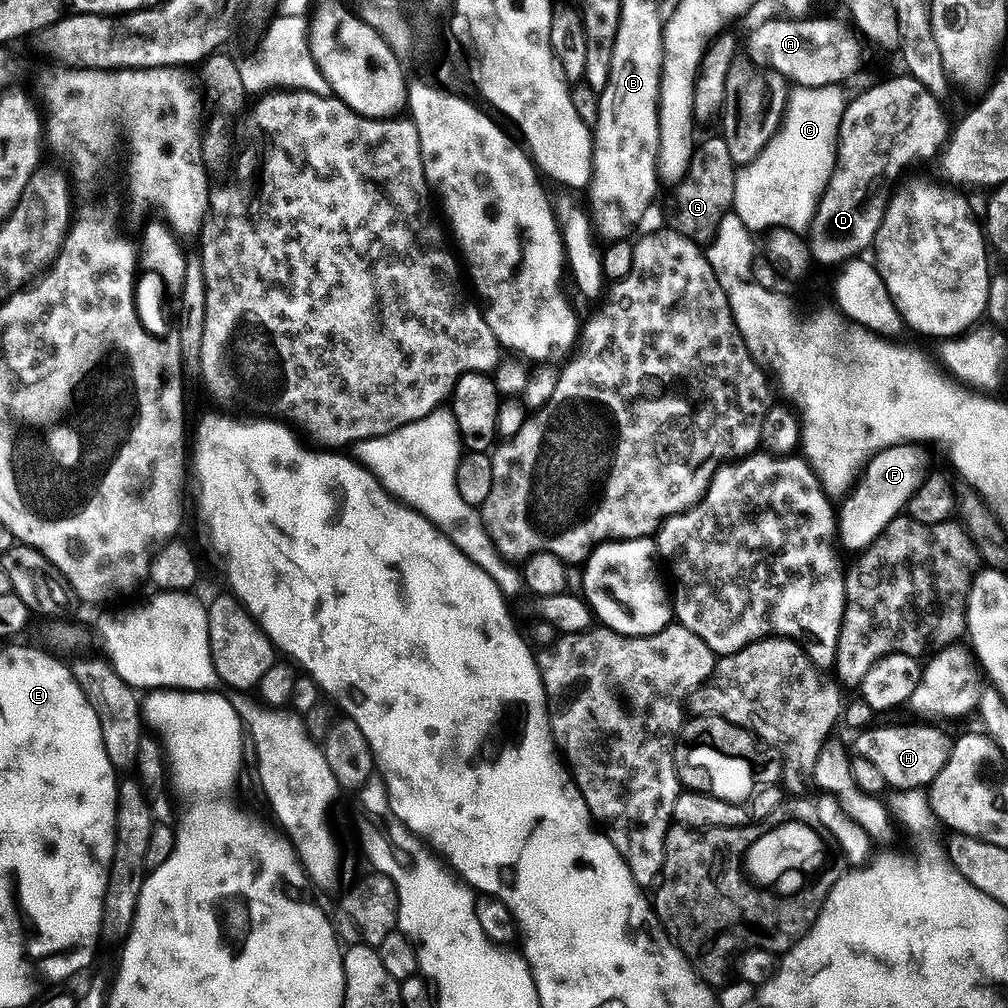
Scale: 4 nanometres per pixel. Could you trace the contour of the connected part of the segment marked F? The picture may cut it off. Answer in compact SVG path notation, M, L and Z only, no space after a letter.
M905 442L883 448L875 452L871 460L864 465L862 475L853 483L850 491L843 497L844 505L838 508L838 544L841 549L860 554L871 547L886 530L886 526L895 516L907 509L908 499L918 490L924 481L924 452L917 443Z

